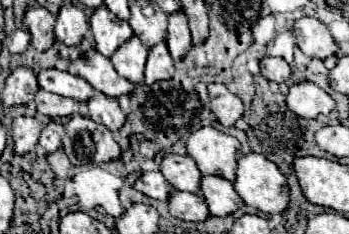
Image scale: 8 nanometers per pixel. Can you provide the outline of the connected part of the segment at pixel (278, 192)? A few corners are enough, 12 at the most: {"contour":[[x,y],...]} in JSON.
{"contour":[[257,153],[237,163],[235,191],[265,215],[283,213],[289,187]]}

